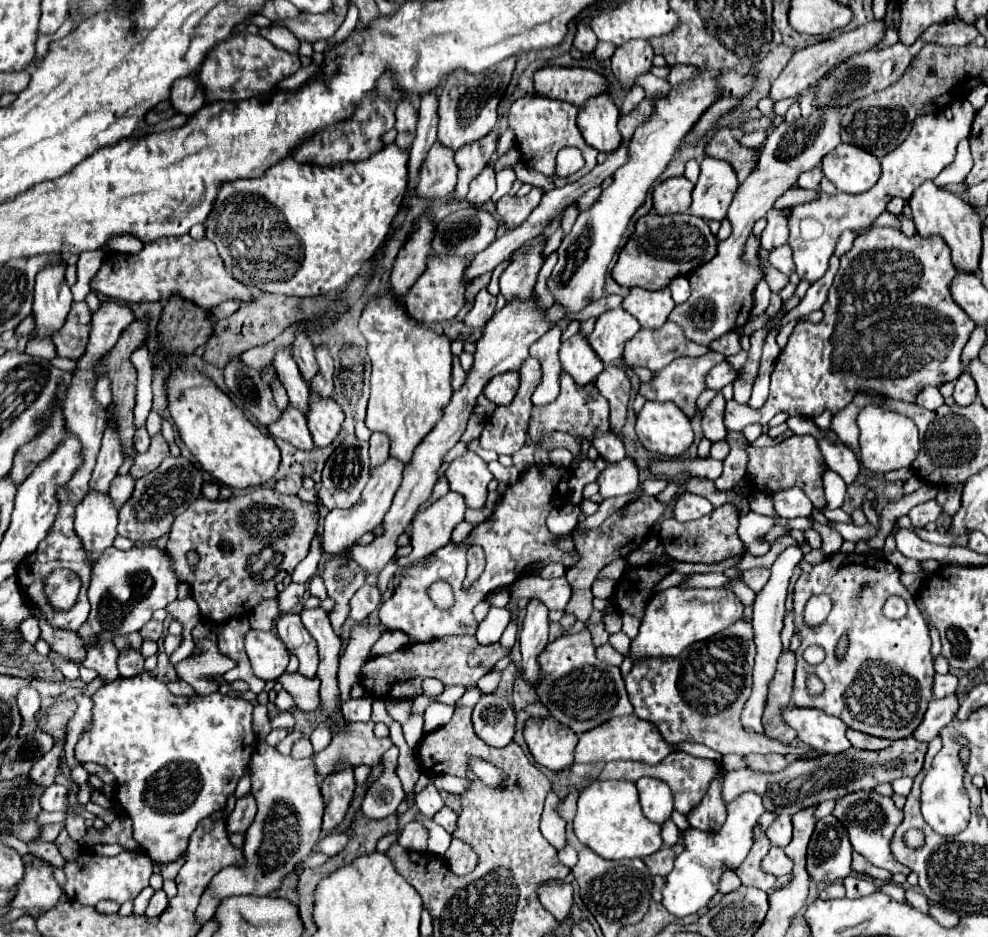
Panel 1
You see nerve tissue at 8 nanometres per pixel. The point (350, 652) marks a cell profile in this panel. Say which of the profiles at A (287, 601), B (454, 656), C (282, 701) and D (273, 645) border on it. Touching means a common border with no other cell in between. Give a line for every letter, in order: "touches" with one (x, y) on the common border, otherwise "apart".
A: apart
B: touches (361, 668)
C: apart
D: apart

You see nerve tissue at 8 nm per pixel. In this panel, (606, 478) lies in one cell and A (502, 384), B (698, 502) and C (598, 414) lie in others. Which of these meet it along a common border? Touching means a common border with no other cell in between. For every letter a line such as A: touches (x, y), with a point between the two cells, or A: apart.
A: apart
B: apart
C: apart

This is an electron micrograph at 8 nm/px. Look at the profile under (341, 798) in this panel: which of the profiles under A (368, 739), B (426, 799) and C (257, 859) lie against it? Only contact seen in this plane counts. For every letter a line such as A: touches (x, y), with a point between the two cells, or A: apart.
A: touches (335, 772)
B: apart
C: touches (323, 807)

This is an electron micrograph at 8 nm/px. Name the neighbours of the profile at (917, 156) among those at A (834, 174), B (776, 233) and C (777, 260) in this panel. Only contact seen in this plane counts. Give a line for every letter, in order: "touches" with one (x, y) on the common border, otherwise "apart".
A: touches (869, 188)
B: touches (787, 225)
C: touches (791, 257)

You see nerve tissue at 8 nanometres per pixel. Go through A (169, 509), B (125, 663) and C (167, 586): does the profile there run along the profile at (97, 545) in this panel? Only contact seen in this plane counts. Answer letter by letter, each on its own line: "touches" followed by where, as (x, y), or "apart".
A: touches (117, 522)
B: apart
C: touches (101, 552)

